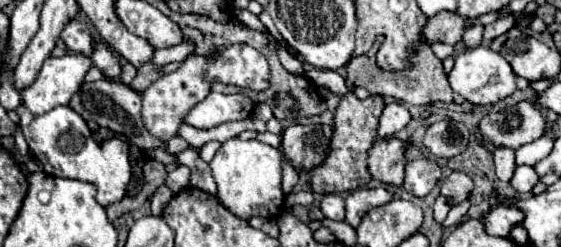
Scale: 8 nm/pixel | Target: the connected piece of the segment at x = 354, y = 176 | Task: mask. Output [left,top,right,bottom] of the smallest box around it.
[305,69,385,195]

